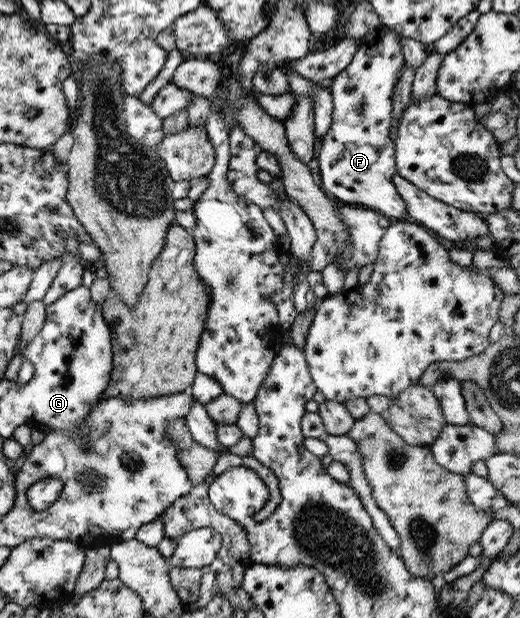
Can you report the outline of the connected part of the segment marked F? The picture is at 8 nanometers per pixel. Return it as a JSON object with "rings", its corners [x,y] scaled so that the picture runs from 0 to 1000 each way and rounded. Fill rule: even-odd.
{"rings":[[[738,40],[713,47],[690,63],[685,86],[675,100],[648,117],[633,133],[631,149],[638,162],[638,196],[615,225],[615,236],[612,236],[602,264],[612,298],[646,327],[719,340],[754,359],[777,356],[783,348],[781,332],[765,317],[758,296],[754,296],[754,282],[762,278],[756,252],[760,231],[754,230],[748,218],[754,197],[754,142],[763,133],[763,123],[777,104],[763,68],[767,61],[773,58]]]}

